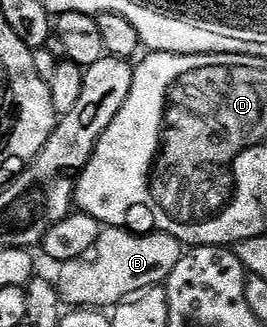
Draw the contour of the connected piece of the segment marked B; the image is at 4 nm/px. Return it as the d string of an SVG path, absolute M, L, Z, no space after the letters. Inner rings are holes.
M106 227L101 230L99 237L88 251L66 261L58 269L56 276L56 288L58 296L62 298L67 306L79 309L97 309L99 311L109 310L111 307L121 305L131 295L141 294L143 291L161 286L169 277L170 272L176 267L181 259L184 246L172 235L149 231L141 237L138 233L129 233L126 227Z

